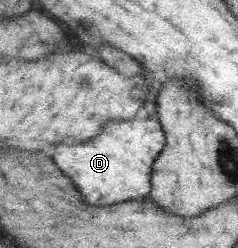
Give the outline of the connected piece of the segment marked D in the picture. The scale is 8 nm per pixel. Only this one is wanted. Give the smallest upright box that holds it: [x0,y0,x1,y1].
[51,119,166,205]

